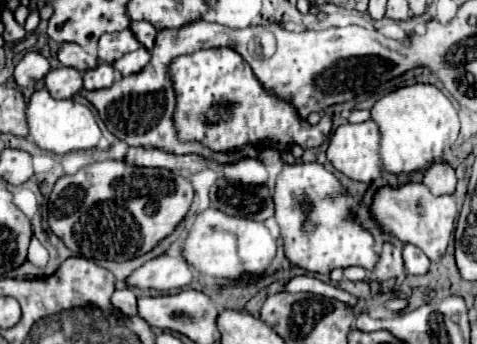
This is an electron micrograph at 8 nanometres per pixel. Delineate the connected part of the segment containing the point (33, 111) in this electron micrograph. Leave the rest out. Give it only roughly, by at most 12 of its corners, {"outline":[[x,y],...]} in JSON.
{"outline":[[31,96],[27,124],[41,150],[59,156],[97,148],[103,138],[93,112]]}

